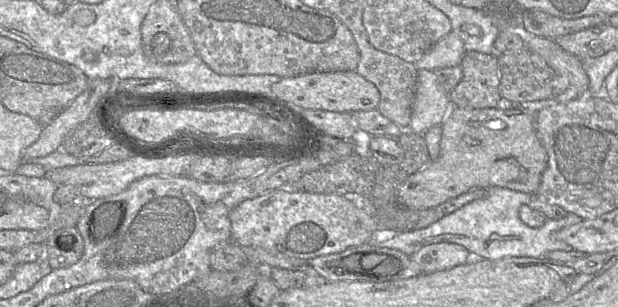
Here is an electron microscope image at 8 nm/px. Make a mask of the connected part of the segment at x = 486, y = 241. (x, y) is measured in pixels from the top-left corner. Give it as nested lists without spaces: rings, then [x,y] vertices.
[[[490,187],[486,191],[484,198],[464,205],[426,228],[380,233],[369,242],[380,247],[397,249],[410,257],[423,246],[440,242],[459,244],[465,247],[472,257],[489,260],[505,257],[547,258],[547,254],[554,250],[572,251],[568,244],[555,238],[555,233],[582,222],[581,217],[568,213],[560,220],[547,219],[541,227],[532,228],[524,224],[519,217],[519,208],[529,203],[530,194],[502,187]]]

